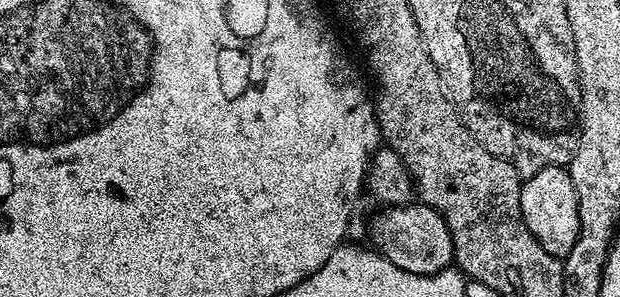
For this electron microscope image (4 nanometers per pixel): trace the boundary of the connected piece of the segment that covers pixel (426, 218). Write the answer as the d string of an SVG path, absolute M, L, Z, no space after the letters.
M413 202L398 207L388 206L380 211L384 212L371 217L370 240L375 251L394 262L394 266L419 276L433 276L453 263L454 242L450 238L450 230L444 216L429 204Z

